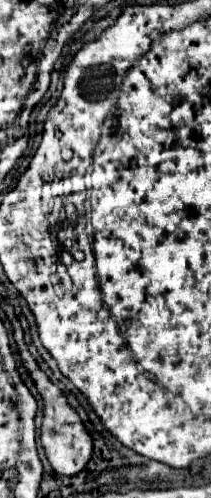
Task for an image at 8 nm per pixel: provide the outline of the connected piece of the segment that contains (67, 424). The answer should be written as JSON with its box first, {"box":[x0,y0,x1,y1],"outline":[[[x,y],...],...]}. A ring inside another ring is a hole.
{"box":[16,339,94,475],"outline":[[[22,339],[16,341],[18,343],[18,349],[20,349],[20,355],[22,355],[22,361],[26,365],[26,369],[30,371],[32,379],[36,381],[36,387],[44,399],[44,423],[42,423],[42,429],[40,429],[40,441],[42,441],[42,447],[46,451],[46,457],[50,461],[50,465],[54,467],[54,471],[58,475],[76,475],[80,473],[88,461],[92,459],[92,451],[94,451],[94,439],[92,435],[88,433],[88,429],[84,427],[80,415],[72,409],[72,405],[68,403],[66,395],[46,377],[44,371],[40,371],[36,359],[28,353],[28,349],[24,347]]]}

